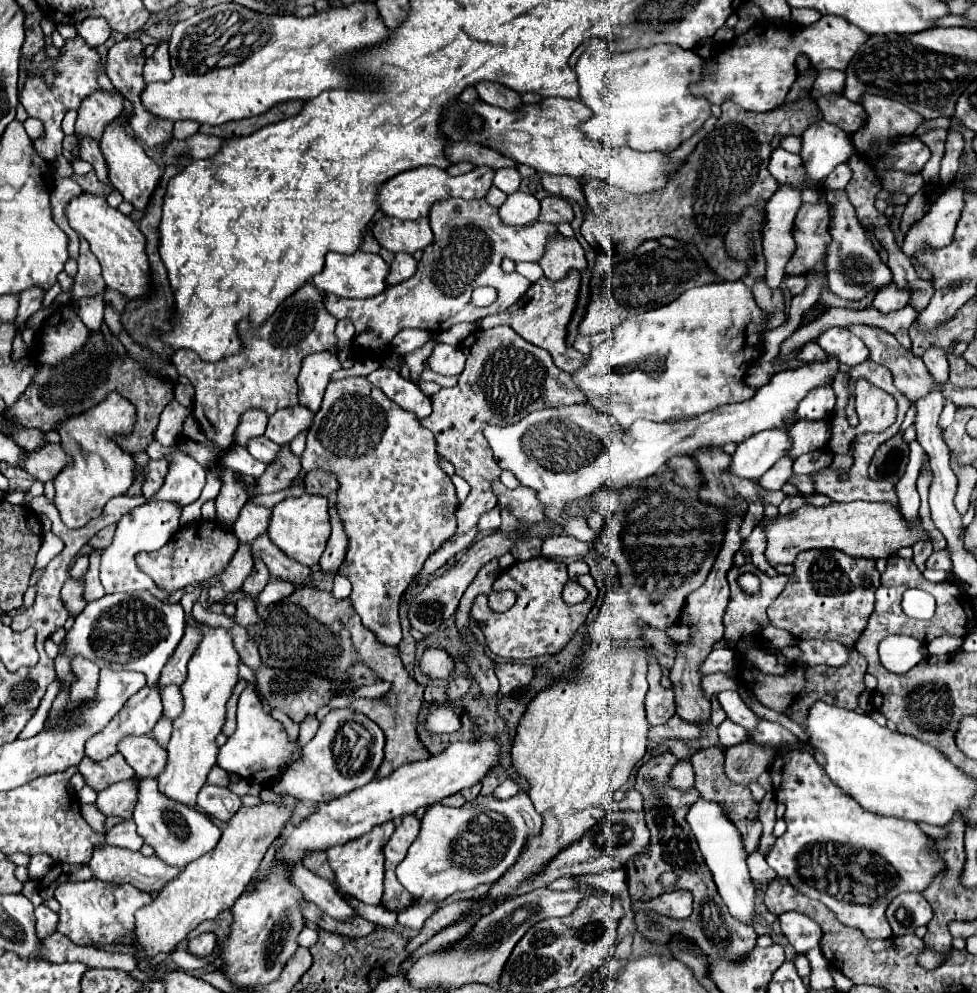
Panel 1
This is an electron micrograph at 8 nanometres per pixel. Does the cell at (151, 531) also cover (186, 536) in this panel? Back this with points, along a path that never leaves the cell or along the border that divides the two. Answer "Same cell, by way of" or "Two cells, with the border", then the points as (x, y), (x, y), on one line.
Two cells, with the border (137, 555), (143, 551), (159, 550), (162, 546), (165, 546), (165, 543), (170, 541), (170, 538), (173, 538), (177, 529), (181, 526)

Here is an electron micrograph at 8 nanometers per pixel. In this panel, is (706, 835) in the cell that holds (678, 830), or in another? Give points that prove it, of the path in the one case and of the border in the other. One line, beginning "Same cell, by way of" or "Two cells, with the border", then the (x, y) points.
Two cells, with the border (699, 797), (698, 801), (687, 811), (686, 820), (695, 834), (695, 841), (698, 841), (700, 852), (707, 864), (707, 869), (710, 869), (718, 889)

